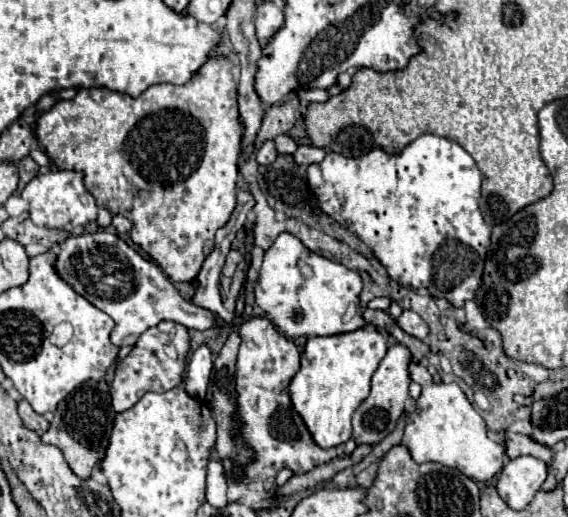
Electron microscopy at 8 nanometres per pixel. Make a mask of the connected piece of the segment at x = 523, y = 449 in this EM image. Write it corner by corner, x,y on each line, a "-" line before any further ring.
505,432
505,454
507,458
517,458
517,456
535,456
541,458
543,462
547,462
551,466
551,450
543,448
541,444
535,444
533,440
527,440
525,434
513,434
513,432

